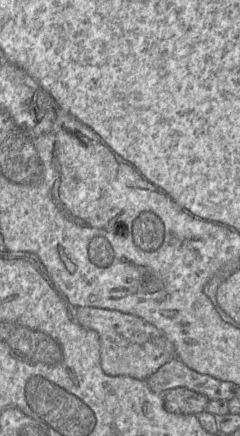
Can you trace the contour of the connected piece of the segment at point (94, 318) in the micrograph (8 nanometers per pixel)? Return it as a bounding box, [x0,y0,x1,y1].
[76,306,177,380]

